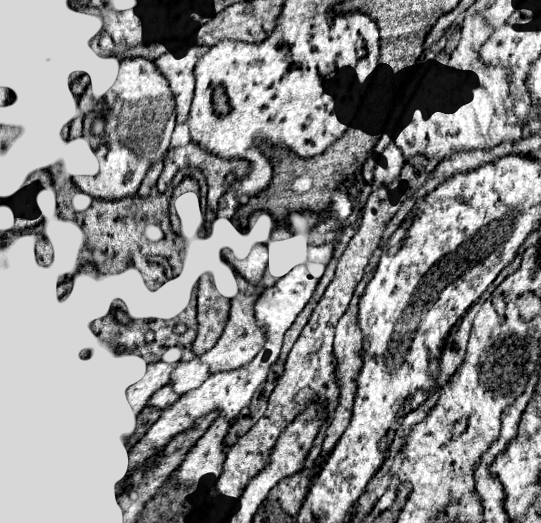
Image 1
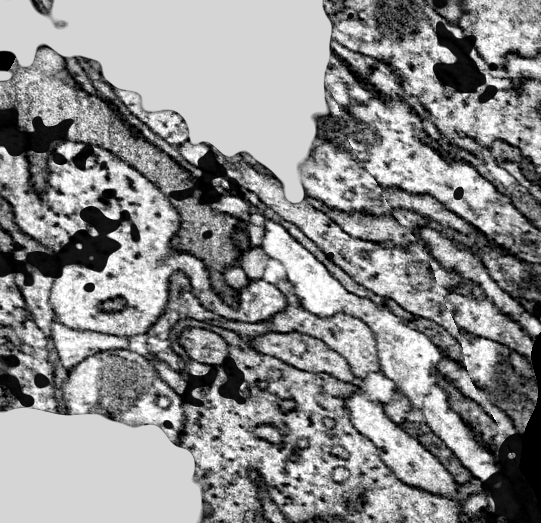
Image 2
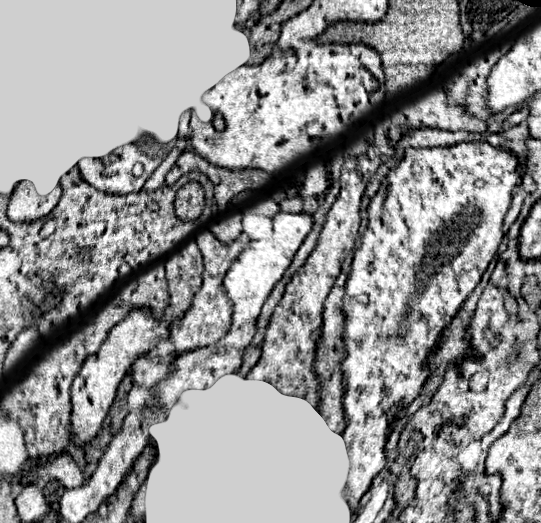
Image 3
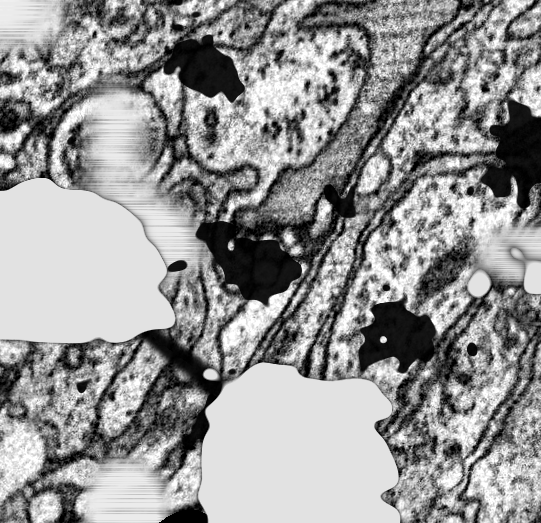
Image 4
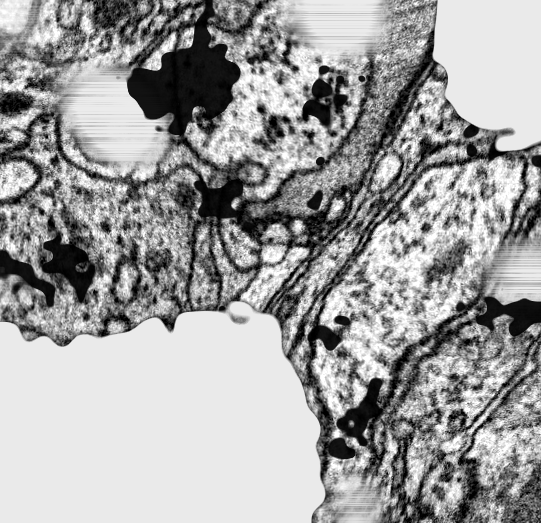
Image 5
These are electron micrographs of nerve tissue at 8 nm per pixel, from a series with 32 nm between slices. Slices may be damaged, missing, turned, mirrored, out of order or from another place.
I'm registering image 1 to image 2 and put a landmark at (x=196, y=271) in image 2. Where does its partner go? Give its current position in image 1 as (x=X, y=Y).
(x=256, y=183)

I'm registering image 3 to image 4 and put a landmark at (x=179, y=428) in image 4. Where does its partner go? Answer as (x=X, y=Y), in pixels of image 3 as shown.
(x=143, y=437)

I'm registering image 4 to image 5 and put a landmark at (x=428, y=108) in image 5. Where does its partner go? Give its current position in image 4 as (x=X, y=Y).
(x=420, y=115)

